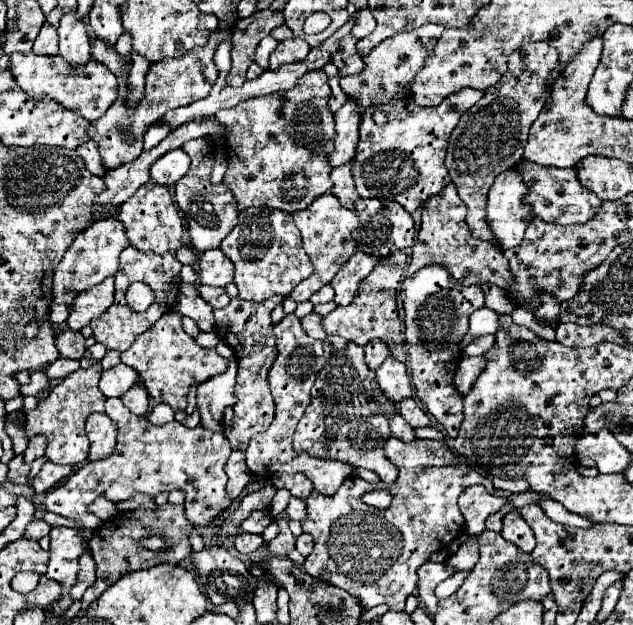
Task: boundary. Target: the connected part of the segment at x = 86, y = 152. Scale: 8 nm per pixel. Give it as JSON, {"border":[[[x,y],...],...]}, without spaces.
{"border":[[[88,141],[88,143],[80,145],[78,151],[80,151],[82,159],[86,161],[86,167],[88,167],[88,171],[90,171],[92,175],[100,175],[100,177],[102,177],[102,175],[106,173],[106,167],[104,167],[104,163],[102,163],[102,159],[100,159],[96,141]]]}

